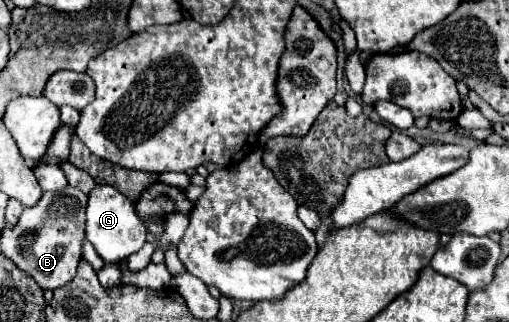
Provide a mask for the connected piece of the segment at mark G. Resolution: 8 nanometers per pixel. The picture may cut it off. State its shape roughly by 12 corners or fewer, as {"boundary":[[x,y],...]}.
{"boundary":[[95,184],[87,240],[109,262],[141,250],[147,228],[115,186]]}

